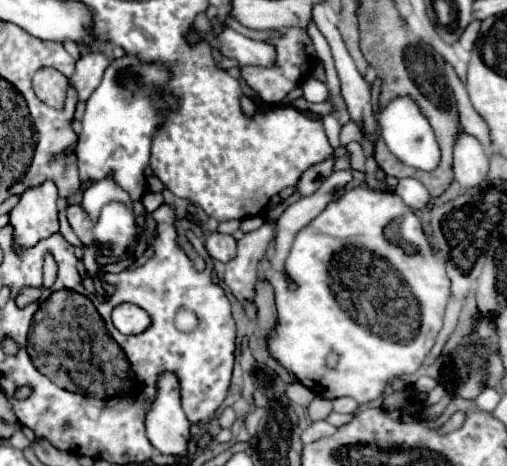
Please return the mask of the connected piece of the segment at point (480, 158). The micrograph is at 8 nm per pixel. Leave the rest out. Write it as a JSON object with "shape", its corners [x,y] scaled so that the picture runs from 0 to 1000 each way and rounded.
{"shape":[[[911,285],[895,311],[895,376],[911,410],[943,401],[963,376],[963,333],[947,303],[931,290]]]}

